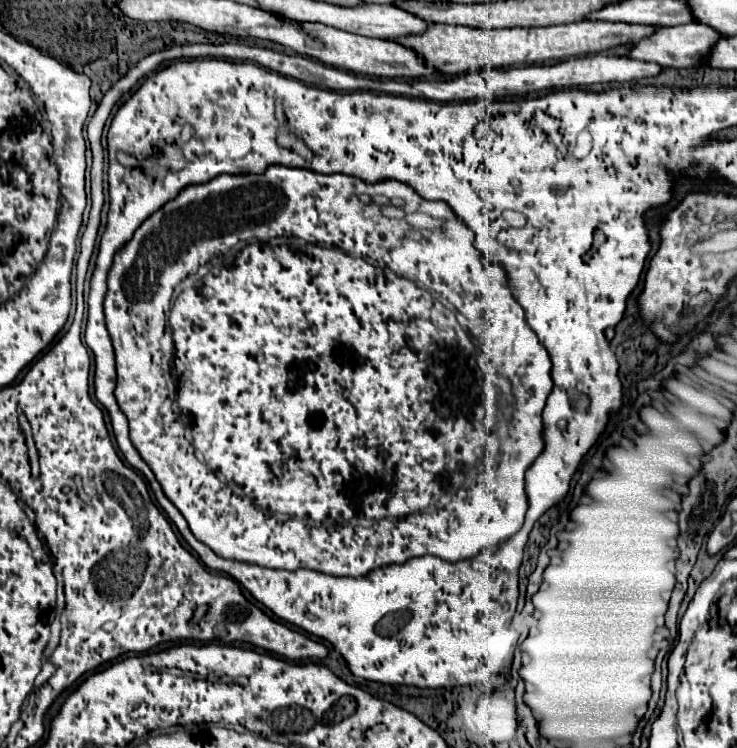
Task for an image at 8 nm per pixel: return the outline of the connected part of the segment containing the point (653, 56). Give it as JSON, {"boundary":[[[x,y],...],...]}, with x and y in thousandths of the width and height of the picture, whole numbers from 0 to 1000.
{"boundary":[[[936,29],[928,35],[912,35],[912,37],[890,37],[890,43],[885,48],[871,51],[849,75],[860,78],[860,80],[874,80],[874,83],[887,83],[898,91],[939,91],[947,86],[947,75],[963,70],[966,59],[972,59],[972,53],[977,51],[977,45],[961,35]]]}

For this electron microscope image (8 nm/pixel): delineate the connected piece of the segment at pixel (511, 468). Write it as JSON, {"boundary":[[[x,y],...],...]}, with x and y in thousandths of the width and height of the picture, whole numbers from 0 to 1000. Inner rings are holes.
{"boundary":[[[369,222],[358,235],[296,235],[282,246],[250,251],[250,257],[239,262],[239,267],[209,283],[182,310],[182,318],[155,342],[155,353],[147,366],[141,422],[157,473],[160,511],[155,529],[163,548],[174,559],[176,588],[195,612],[195,618],[212,634],[212,642],[217,644],[228,668],[252,693],[261,714],[271,725],[285,730],[293,741],[326,751],[353,754],[361,759],[421,759],[450,770],[488,773],[516,757],[545,754],[556,746],[575,741],[597,743],[608,751],[632,749],[654,735],[673,735],[678,725],[689,722],[708,706],[716,679],[711,658],[711,631],[738,599],[733,575],[735,548],[749,521],[749,484],[741,465],[716,436],[711,414],[689,388],[684,361],[678,356],[657,353],[651,337],[640,332],[640,307],[635,307],[619,291],[619,286],[611,283],[608,273],[578,270],[575,265],[564,262],[564,257],[559,257],[551,246],[543,246],[537,241],[524,241],[516,246],[488,246],[488,241],[478,235],[434,235],[429,230],[412,230],[407,225]],[[516,259],[526,265],[521,273],[502,267]],[[529,267],[548,267],[543,278],[551,286],[578,283],[586,291],[602,294],[602,299],[594,307],[567,307],[573,318],[559,321],[554,318],[554,310],[559,305],[551,297],[524,291],[518,286],[518,275],[524,275]],[[217,345],[239,345],[239,350],[233,353],[233,374],[217,372]],[[274,356],[285,356],[285,366],[269,380],[271,388],[252,385],[239,398],[231,414],[236,479],[231,495],[220,492],[223,471],[217,465],[217,455],[223,449],[223,428],[228,417],[228,377],[244,377],[255,366],[269,364],[269,358]],[[242,361],[250,364],[247,372],[242,372]],[[586,390],[590,390],[589,394],[600,406],[611,412],[592,404]],[[621,430],[650,461],[653,472],[650,477],[646,476],[647,483],[643,476],[613,476],[613,465],[602,465],[602,460],[613,460],[613,455],[619,455]],[[684,505],[692,508],[695,527],[689,519],[689,508]],[[228,508],[236,508],[239,543],[231,532]],[[640,537],[653,537],[655,545],[669,543],[668,560],[678,563],[674,564],[674,574],[689,574],[687,586],[678,588],[678,594],[672,582],[662,580],[654,564],[640,567]]]}

